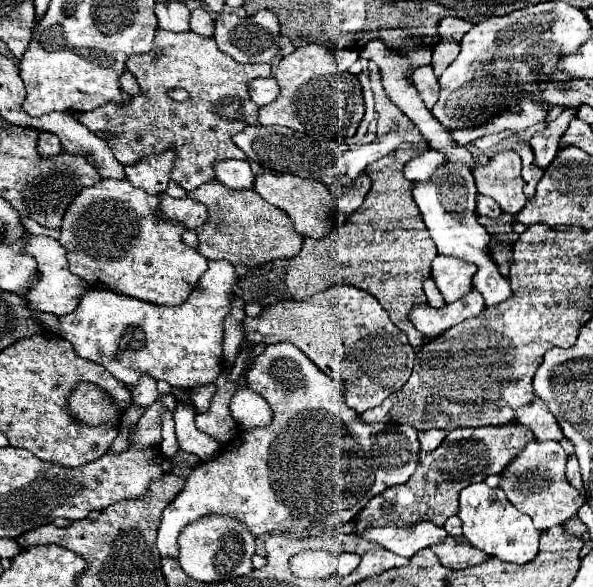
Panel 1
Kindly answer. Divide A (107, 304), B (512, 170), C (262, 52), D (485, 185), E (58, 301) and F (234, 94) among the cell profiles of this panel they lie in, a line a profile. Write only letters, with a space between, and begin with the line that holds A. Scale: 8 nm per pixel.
A
B D
C
E
F

